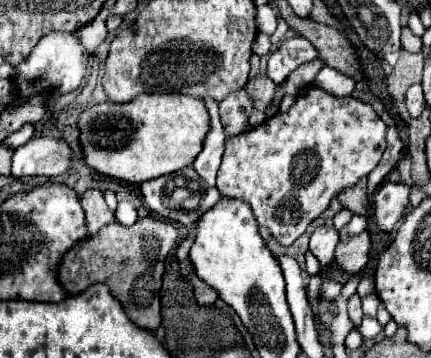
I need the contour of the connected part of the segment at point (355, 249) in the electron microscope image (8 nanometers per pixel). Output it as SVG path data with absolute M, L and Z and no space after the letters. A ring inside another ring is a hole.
M365 230L347 242L339 242L339 246L335 250L335 260L337 260L339 268L345 272L349 272L349 274L359 272L367 264L369 248L371 248L369 232Z

